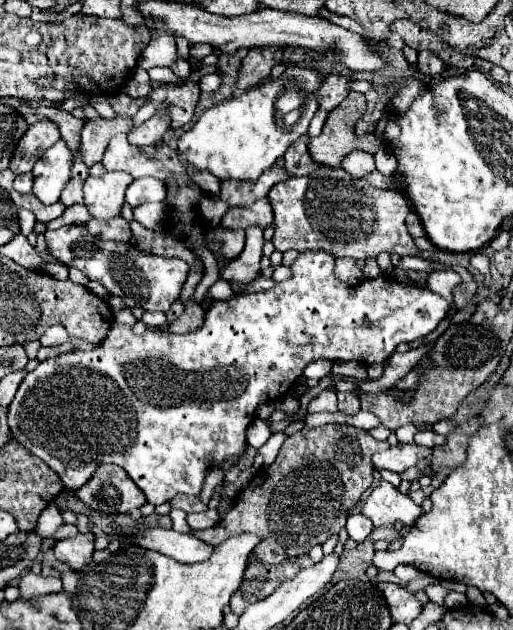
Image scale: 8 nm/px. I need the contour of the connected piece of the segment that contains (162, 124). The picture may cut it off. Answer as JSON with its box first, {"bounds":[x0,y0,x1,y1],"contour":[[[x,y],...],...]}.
{"bounds":[129,114,169,148],"contour":[[[155,114],[147,122],[143,122],[141,126],[131,130],[129,144],[135,146],[135,148],[155,146],[163,138],[163,134],[167,130],[169,130],[169,118],[167,118],[167,114]]]}

